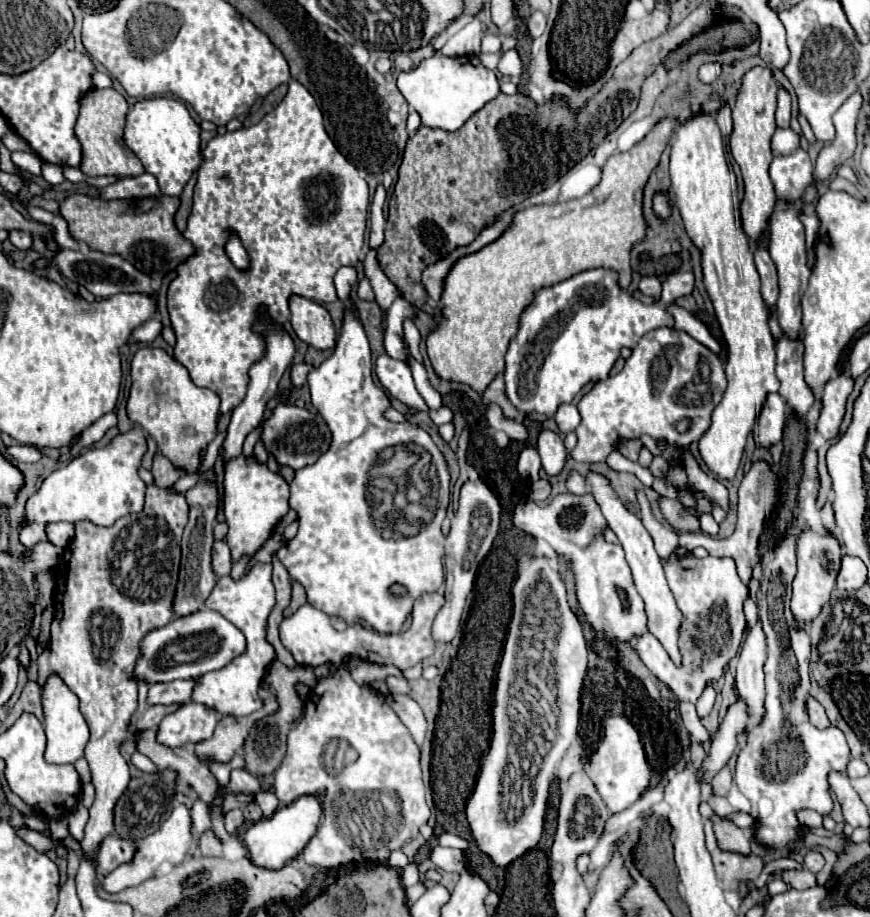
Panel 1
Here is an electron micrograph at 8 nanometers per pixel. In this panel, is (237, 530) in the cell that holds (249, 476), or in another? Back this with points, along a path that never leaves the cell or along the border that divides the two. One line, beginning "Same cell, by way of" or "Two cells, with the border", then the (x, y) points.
Same cell, by way of (247, 504)

